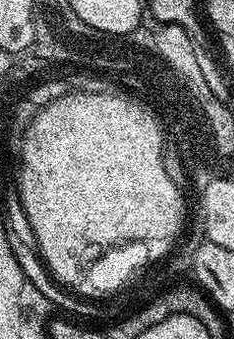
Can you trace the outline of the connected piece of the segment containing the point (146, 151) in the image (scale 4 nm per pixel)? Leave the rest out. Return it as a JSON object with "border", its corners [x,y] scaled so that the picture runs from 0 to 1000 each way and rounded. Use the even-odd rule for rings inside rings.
{"border":[[[295,274],[141,339],[98,395],[85,590],[171,761],[244,835],[325,823],[376,788],[376,764],[410,764],[462,717],[513,717],[513,705],[650,705],[650,693],[765,696],[782,684],[786,587],[752,555],[744,516],[688,493],[667,369],[620,333],[568,324],[564,307],[427,274]]]}

